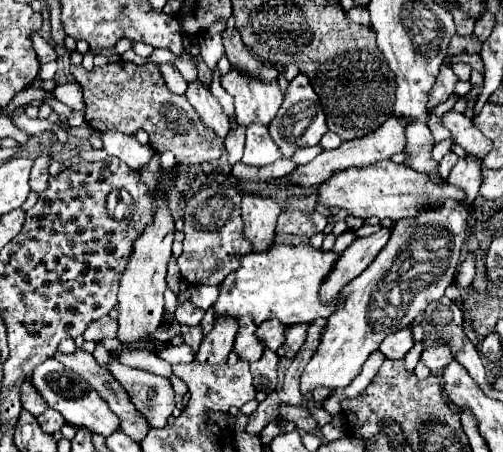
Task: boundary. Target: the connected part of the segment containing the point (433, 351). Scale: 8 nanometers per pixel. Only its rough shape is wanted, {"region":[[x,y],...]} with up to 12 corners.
{"region":[[447,344],[425,348],[421,362],[439,372],[455,356]]}

